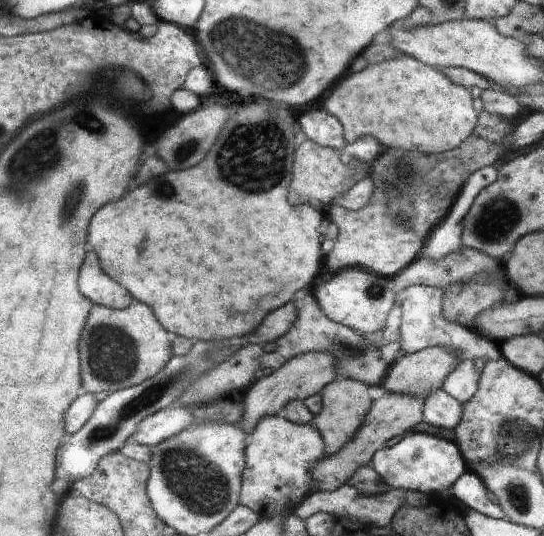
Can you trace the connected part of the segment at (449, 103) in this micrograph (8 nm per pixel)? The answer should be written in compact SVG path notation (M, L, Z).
M403 53L398 57L341 79L328 95L323 110L341 121L347 143L371 135L385 147L417 149L431 156L459 148L477 127L471 93L453 84L437 68Z

